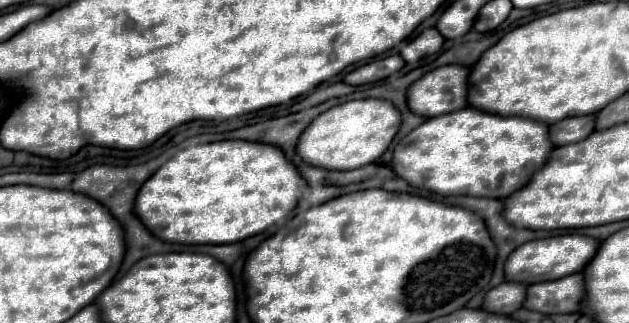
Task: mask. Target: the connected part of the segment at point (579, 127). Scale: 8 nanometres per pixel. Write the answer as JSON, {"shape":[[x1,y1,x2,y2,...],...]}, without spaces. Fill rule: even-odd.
{"shape":[[594,116,566,118,566,120,550,126,550,142,554,146,564,146,564,144,580,142,590,132,594,132]]}

